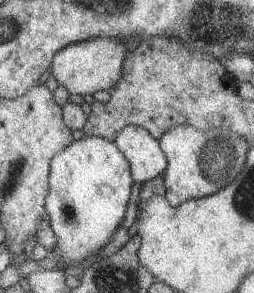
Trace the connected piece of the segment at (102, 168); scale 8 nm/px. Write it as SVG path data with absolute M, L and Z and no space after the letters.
M94 135L73 141L52 160L45 211L56 240L53 253L66 268L92 259L124 220L132 185L128 163L114 143Z

